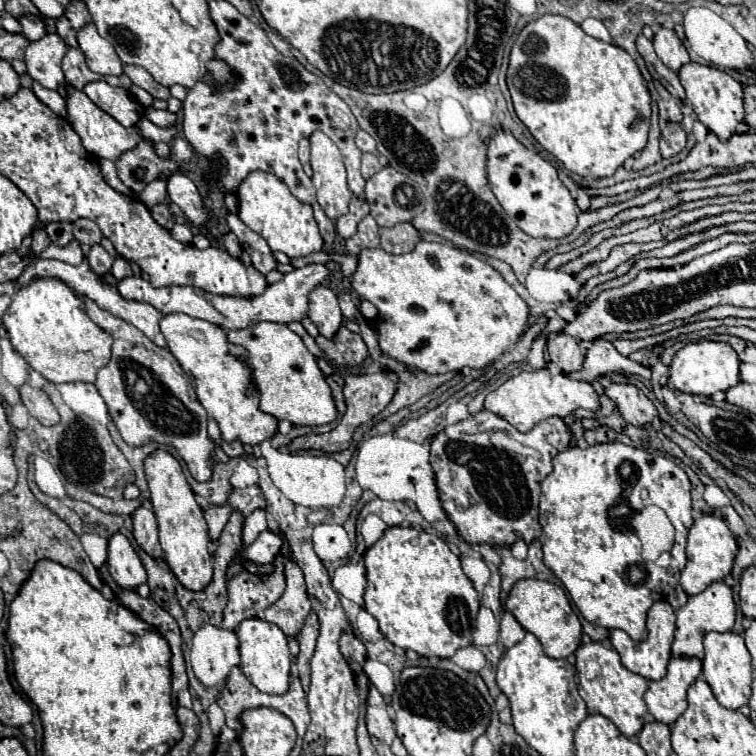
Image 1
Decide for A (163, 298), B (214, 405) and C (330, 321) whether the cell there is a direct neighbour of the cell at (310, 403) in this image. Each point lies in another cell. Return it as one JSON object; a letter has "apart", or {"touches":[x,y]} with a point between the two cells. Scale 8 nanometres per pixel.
{"A":{"touches":[257,323]},"B":{"touches":[251,375]},"C":"apart"}

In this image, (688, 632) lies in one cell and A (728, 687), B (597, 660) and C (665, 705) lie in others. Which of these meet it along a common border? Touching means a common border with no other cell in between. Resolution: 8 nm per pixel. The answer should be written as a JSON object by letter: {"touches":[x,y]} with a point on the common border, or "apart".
{"A":{"touches":[707,633]},"B":"apart","C":{"touches":[687,656]}}

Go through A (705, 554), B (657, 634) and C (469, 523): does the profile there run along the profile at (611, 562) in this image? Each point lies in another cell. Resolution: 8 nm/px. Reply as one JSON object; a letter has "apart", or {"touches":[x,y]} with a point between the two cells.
{"A":{"touches":[685,553]},"B":{"touches":[646,624]},"C":{"touches":[540,489]}}

